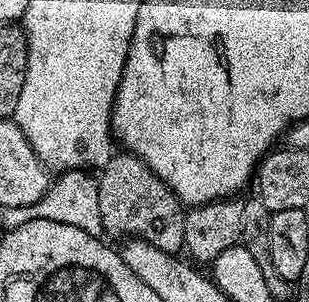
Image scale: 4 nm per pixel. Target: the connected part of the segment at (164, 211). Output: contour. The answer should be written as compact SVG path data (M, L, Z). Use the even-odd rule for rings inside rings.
M125 150L119 151L100 169L96 179L99 186L100 222L107 237L138 237L171 254L183 251L187 209L177 194L140 157Z

